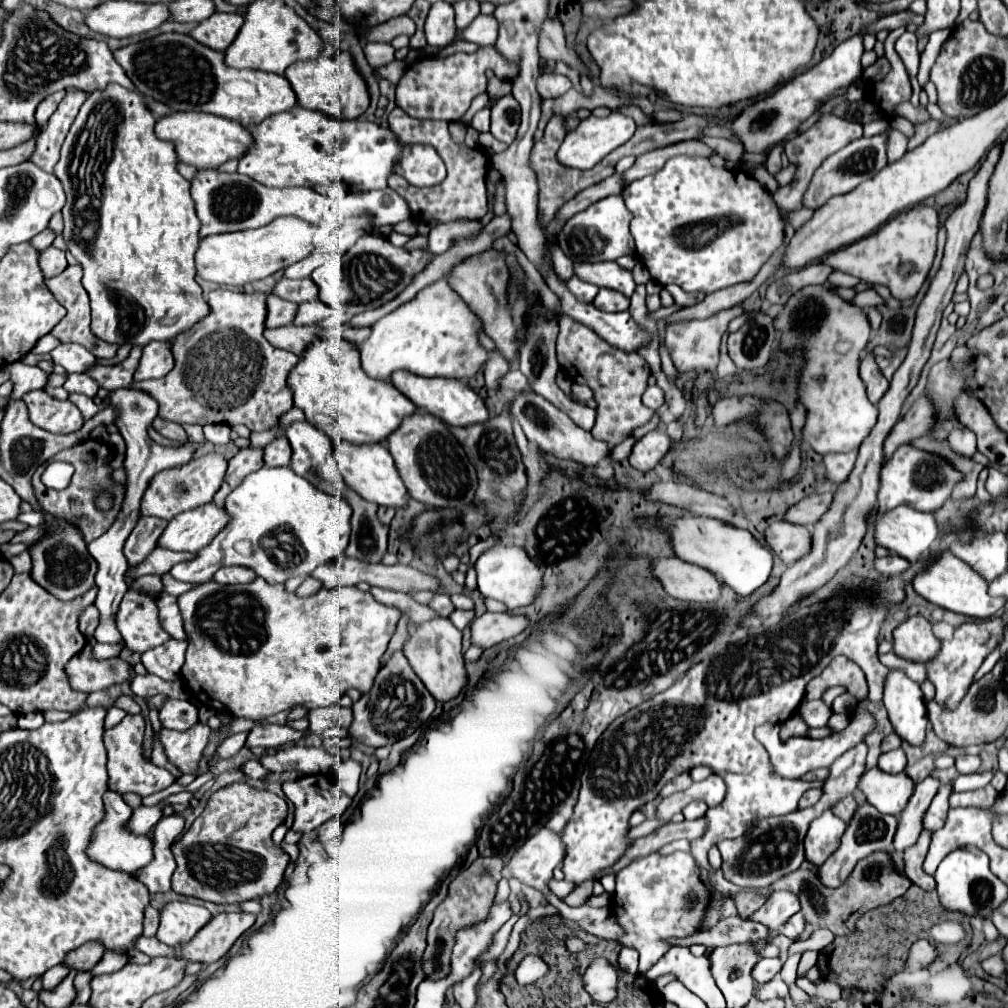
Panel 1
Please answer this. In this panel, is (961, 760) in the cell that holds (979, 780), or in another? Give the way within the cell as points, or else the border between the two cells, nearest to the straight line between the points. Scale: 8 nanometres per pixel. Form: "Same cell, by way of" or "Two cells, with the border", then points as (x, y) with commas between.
Two cells, with the border (958, 775), (974, 774), (979, 772)

